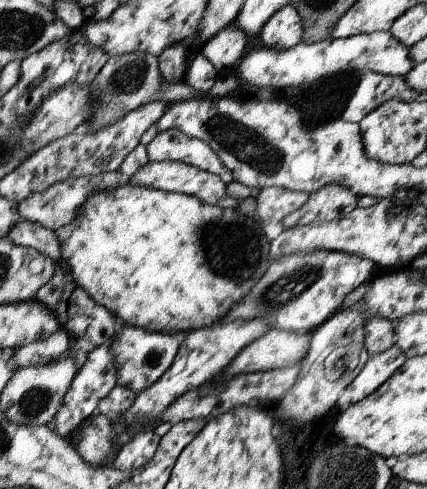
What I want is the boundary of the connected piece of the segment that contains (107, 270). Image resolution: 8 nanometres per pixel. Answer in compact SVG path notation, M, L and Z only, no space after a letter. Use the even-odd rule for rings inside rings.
M124 182L119 188L109 190L109 192L93 192L83 208L79 208L79 214L75 222L63 226L56 230L59 244L61 244L61 259L67 262L69 274L73 282L87 291L87 294L93 298L99 306L104 306L112 312L117 318L121 319L126 325L142 328L150 332L159 332L159 334L182 333L186 335L200 328L213 326L215 323L221 323L227 314L231 312L231 306L235 302L241 302L249 294L249 290L263 278L270 265L268 251L269 242L261 226L258 225L256 218L247 218L241 212L231 208L221 208L217 205L208 205L201 202L194 196L183 193L165 192L164 190L155 190L155 188L145 188L145 186L133 186Z

